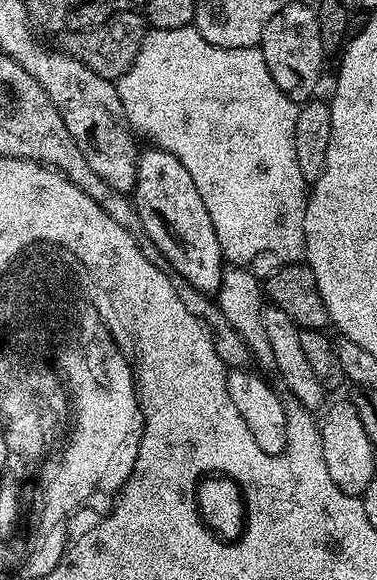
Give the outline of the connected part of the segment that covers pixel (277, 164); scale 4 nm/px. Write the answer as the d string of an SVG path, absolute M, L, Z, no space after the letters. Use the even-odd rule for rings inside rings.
M194 26L181 27L180 29L164 29L163 31L151 30L142 43L140 53L136 53L136 61L132 61L130 68L116 80L118 96L126 110L126 116L131 128L143 140L149 142L161 151L172 153L192 173L192 181L196 181L196 189L200 189L200 197L208 205L208 213L212 217L212 225L216 229L218 238L225 241L234 251L249 253L254 247L262 247L266 251L277 251L283 260L298 261L303 256L298 251L298 175L300 167L290 167L290 143L296 143L296 117L299 104L291 100L280 86L272 79L268 65L258 47L241 47L240 49L224 49L204 41Z

